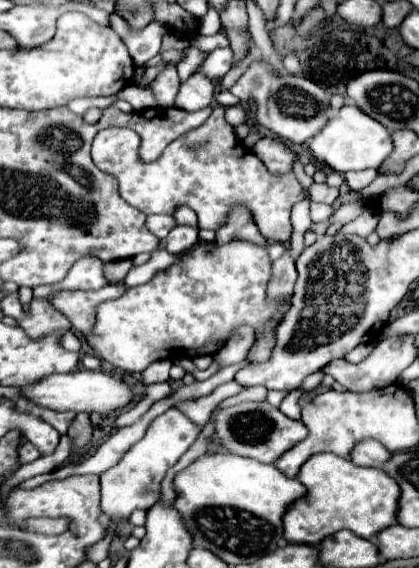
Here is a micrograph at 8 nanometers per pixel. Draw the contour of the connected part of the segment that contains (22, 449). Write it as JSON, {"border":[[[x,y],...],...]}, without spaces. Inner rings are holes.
{"border":[[[28,441],[18,447],[18,453],[20,453],[20,463],[22,465],[26,465],[26,463],[40,457],[40,451],[36,451],[36,447],[32,447],[32,443],[28,443]]]}

